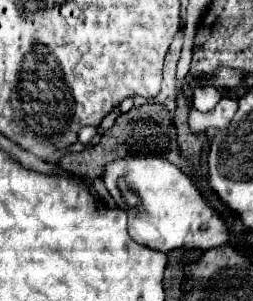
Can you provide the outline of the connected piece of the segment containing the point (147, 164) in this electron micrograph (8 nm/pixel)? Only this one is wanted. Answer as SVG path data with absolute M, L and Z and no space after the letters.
M121 157L105 165L105 171L101 175L109 195L113 197L115 205L123 209L129 217L129 235L139 245L145 245L149 249L157 251L173 251L173 249L213 249L219 245L225 245L229 239L229 229L223 223L223 219L205 203L201 193L195 189L193 181L173 163L161 157Z

